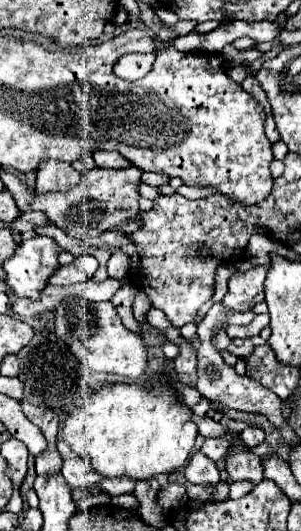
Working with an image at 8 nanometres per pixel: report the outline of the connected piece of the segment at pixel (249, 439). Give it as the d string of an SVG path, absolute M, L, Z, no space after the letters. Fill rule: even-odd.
M248 426L248 428L242 432L242 440L244 440L250 448L262 444L264 438L266 438L266 434L264 434L264 430L262 430L260 426Z

